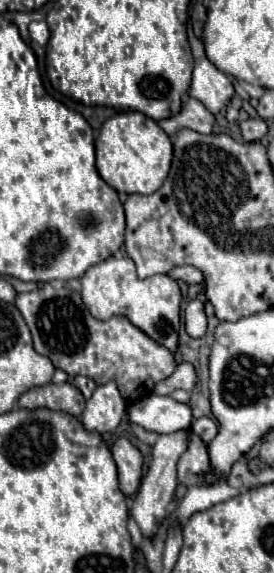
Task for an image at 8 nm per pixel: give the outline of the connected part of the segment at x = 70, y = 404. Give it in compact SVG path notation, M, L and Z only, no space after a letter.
M69 382L63 384L45 384L45 386L37 386L27 390L21 398L19 398L19 406L33 410L33 408L51 408L51 410L61 410L73 416L79 416L83 412L85 406L85 398L79 392L79 388L75 388Z

